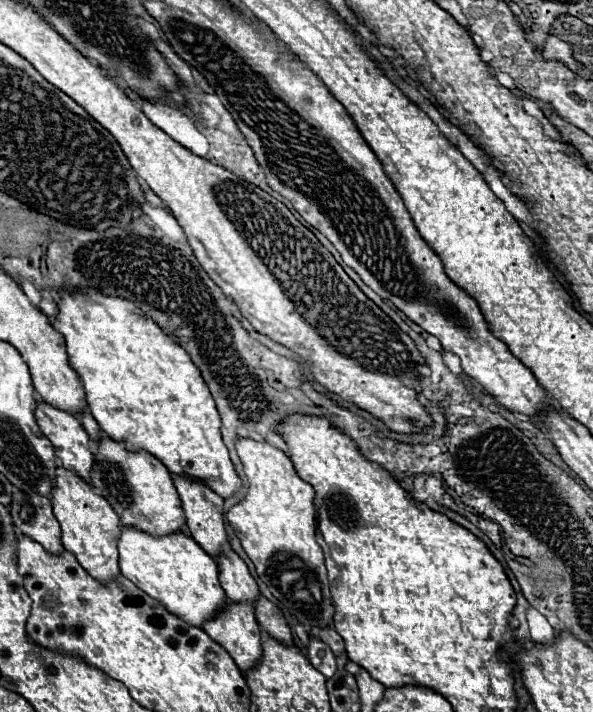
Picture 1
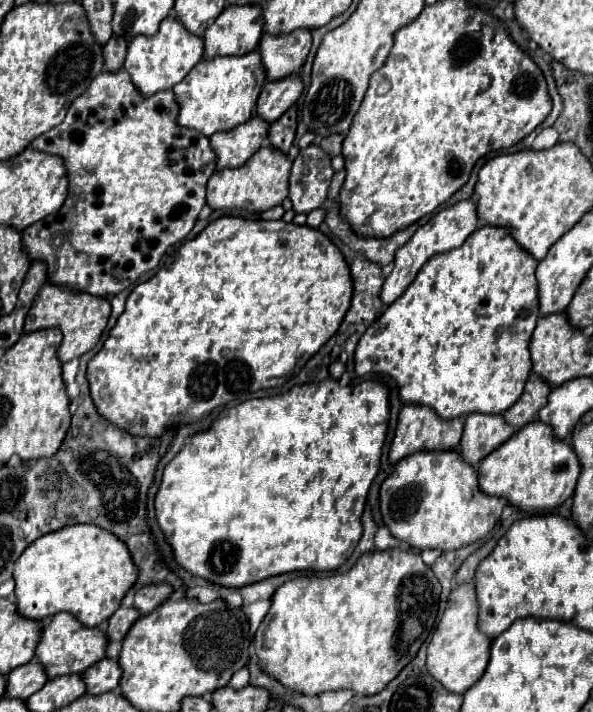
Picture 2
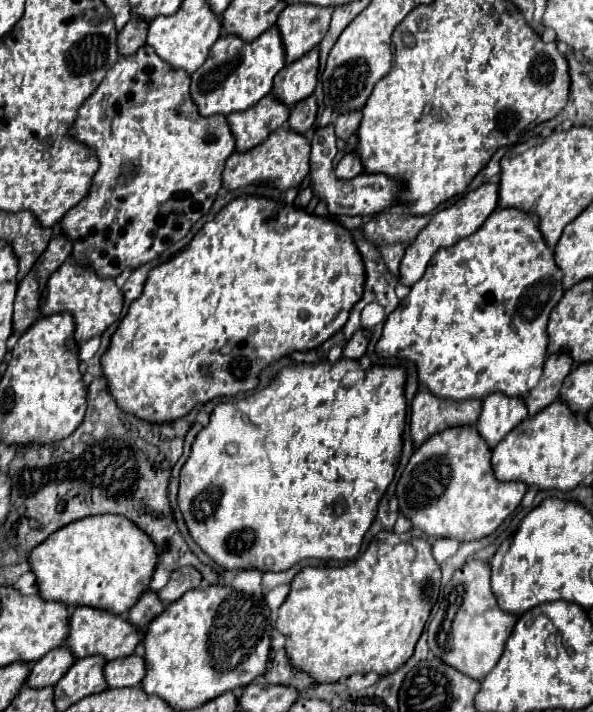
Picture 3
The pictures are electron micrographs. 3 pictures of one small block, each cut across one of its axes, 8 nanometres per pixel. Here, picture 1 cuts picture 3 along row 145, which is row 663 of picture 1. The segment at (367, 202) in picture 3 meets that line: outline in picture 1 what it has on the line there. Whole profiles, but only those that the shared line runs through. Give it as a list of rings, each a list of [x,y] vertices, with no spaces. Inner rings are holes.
[[[310,636],[310,644],[308,644],[308,656],[312,666],[322,672],[326,678],[332,678],[336,674],[336,656],[332,654],[332,650],[320,640]]]

